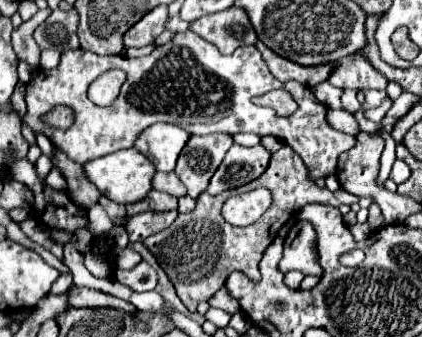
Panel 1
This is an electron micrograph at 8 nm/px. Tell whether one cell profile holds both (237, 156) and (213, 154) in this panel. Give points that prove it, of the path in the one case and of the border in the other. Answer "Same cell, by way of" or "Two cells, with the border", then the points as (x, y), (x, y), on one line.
Two cells, with the border (207, 191), (213, 174), (217, 171), (223, 158), (234, 143)

